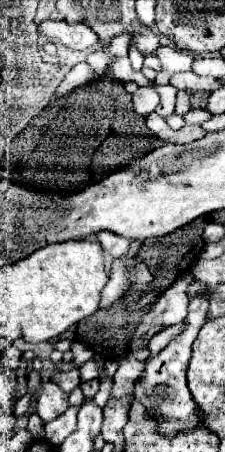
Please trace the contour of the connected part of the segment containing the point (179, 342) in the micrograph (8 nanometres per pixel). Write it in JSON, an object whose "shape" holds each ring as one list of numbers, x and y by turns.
{"shape":[[200,293,190,301,190,313,188,313,188,327,184,329,182,335,178,335,176,339,170,341,170,345,166,349,162,349,156,355,150,355,150,359,146,361,146,369,142,373,142,377,134,383,134,399,140,401,148,415,160,419,160,421,172,421,178,419,178,425,162,425,164,433,176,433,178,429,184,429,188,425,202,425,198,413,196,413,196,405,192,401,192,395,188,393,188,385,186,385,186,371,188,371,188,363,192,357,192,343,200,331,200,327,204,325,204,315,208,311,208,293]]}

